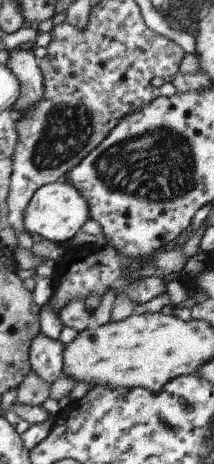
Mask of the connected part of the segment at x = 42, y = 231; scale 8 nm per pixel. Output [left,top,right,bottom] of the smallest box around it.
[22,178,88,245]

